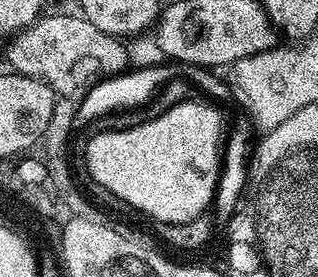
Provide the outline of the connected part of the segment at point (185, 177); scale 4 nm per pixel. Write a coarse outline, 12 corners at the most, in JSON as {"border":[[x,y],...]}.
{"border":[[216,104],[89,141],[130,210],[187,223],[214,192]]}

